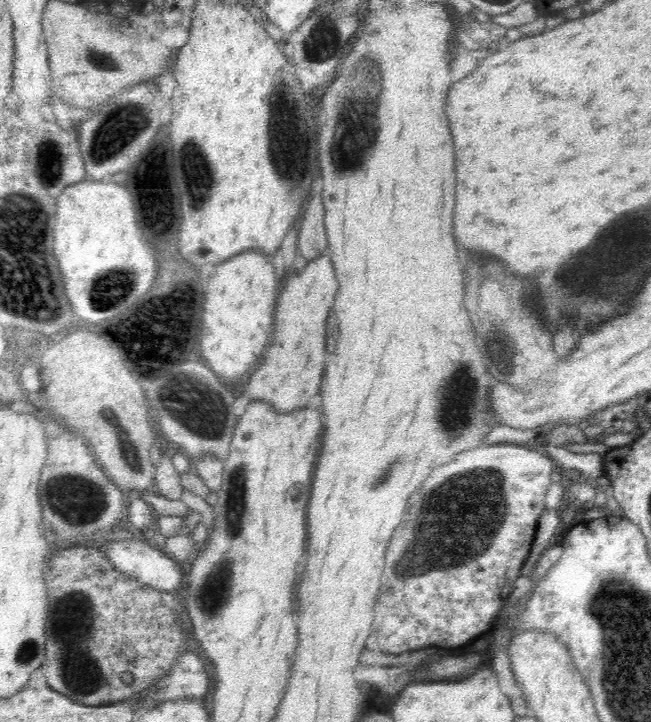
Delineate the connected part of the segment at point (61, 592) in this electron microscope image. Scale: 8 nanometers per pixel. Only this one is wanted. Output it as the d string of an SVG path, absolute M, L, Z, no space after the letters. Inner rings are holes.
M95 545L72 546L58 552L52 551L48 557L46 568L44 569L44 579L48 588L49 597L47 621L45 624L45 658L47 660L43 666L44 674L46 674L46 682L51 689L71 698L74 702L88 706L98 706L110 705L112 702L116 703L117 701L131 698L138 690L148 688L150 684L154 684L156 678L164 676L164 674L170 670L170 666L177 662L179 655L187 652L184 636L182 636L178 624L174 624L174 616L172 616L170 608L164 606L164 602L162 602L162 598L160 598L160 591L128 579L127 574L116 570L112 563L108 562L106 558L103 558L101 550L97 550ZM124 672L130 672L130 674L132 674L132 681L130 683L126 683L122 680L122 674L124 674Z

